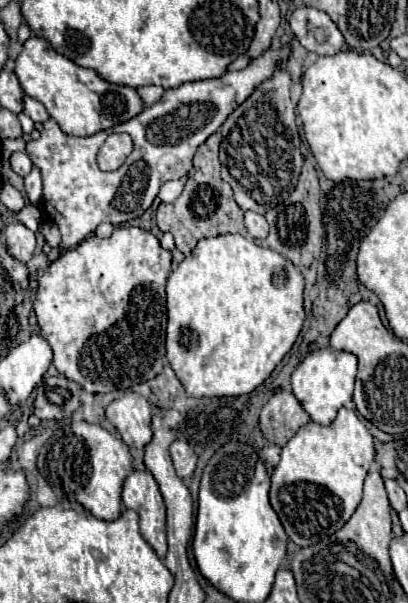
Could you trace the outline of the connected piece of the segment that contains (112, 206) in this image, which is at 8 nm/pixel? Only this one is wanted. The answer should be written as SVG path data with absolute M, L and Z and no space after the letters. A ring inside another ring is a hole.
M284 39L280 47L270 47L260 57L252 59L246 69L228 71L218 79L192 81L176 89L168 89L158 103L144 107L142 113L130 121L98 131L90 137L66 135L54 119L48 119L40 137L26 143L26 153L42 171L44 191L40 205L60 227L60 247L76 247L94 233L102 221L118 225L140 217L156 199L162 183L188 175L196 149L222 127L226 117L242 105L262 81L274 77L278 67L286 65L290 51L290 39ZM112 131L128 133L134 141L134 151L118 171L104 173L96 165L96 153Z

